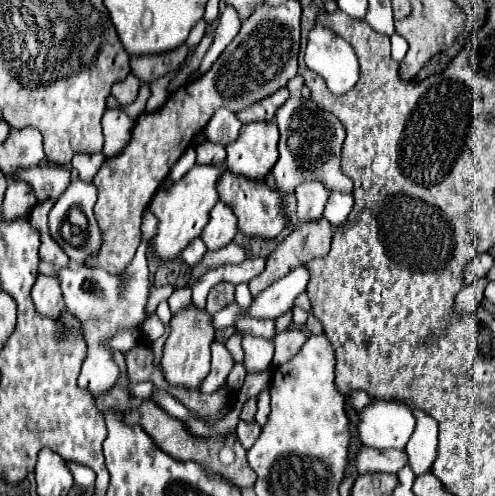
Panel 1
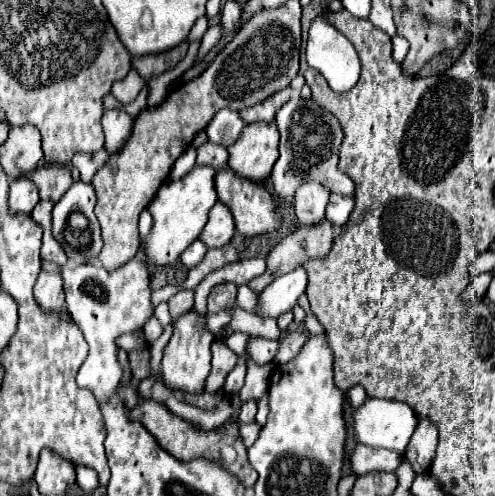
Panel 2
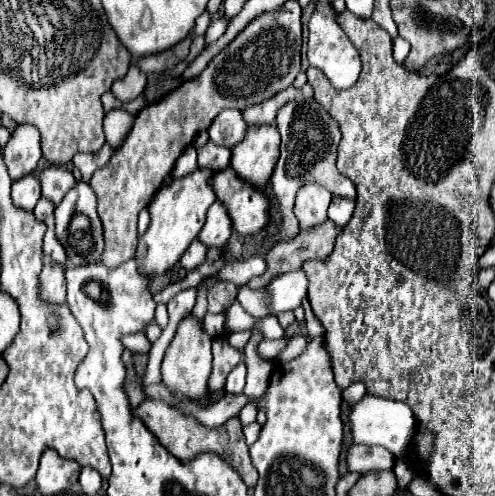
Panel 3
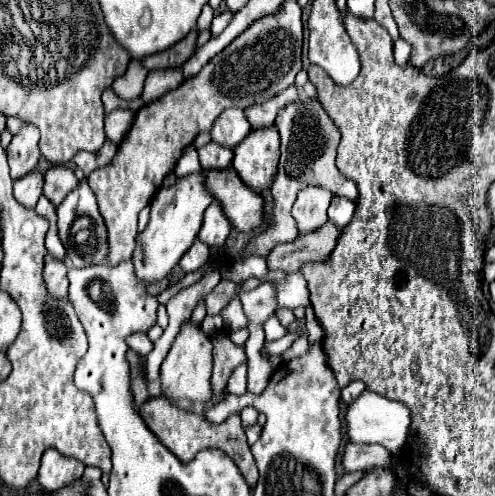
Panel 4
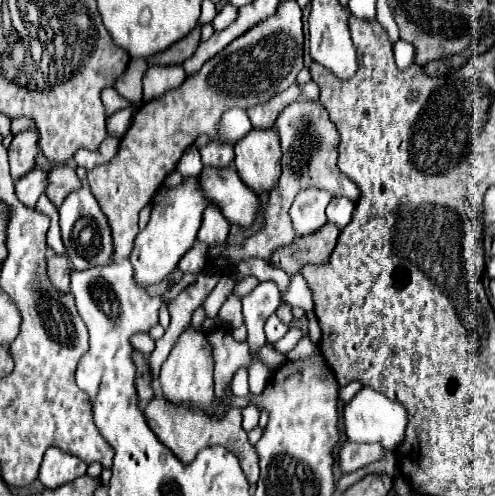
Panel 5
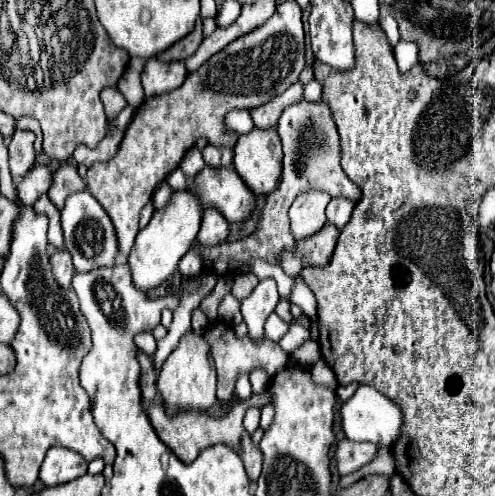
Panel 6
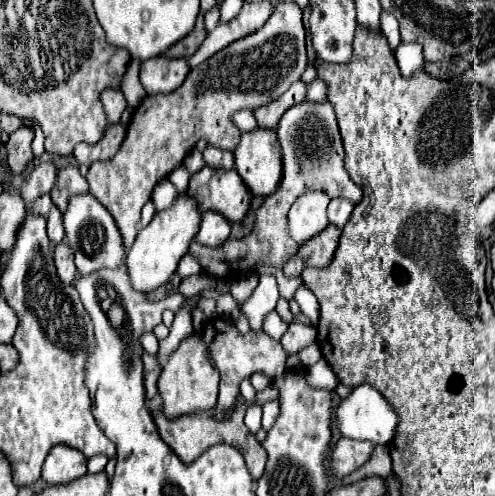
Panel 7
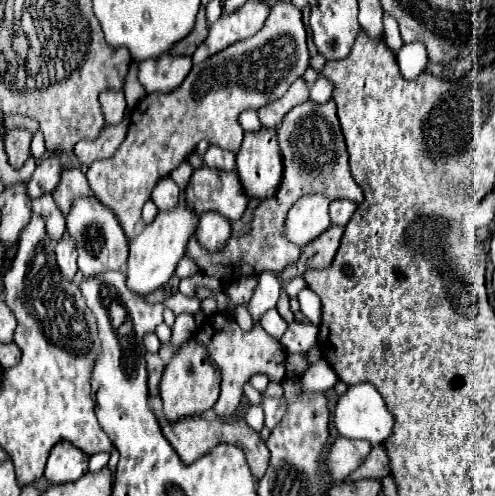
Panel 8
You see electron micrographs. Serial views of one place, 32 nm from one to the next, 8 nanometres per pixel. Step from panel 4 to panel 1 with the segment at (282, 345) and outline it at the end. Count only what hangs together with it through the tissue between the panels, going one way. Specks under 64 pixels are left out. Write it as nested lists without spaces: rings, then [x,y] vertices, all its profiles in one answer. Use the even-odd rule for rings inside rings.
[[[240,332],[242,334],[242,350],[244,350],[244,368],[248,374],[262,372],[270,366],[272,354],[274,354],[274,344],[266,338],[252,336],[250,332]]]

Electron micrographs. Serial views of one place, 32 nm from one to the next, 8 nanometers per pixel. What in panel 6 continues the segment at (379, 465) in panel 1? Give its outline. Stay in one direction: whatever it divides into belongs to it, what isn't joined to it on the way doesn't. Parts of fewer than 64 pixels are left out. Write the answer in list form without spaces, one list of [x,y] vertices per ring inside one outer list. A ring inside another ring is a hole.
[[[344,438],[336,450],[336,466],[338,466],[340,476],[356,472],[364,464],[372,462],[378,454],[378,448],[380,446],[372,444],[372,442],[352,442],[352,440]]]

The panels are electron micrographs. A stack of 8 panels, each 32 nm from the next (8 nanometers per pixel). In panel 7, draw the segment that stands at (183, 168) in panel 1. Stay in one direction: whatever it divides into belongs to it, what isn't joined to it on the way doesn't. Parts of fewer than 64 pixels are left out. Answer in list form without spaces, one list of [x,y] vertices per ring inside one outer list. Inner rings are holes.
[[[194,148],[194,150],[190,150],[190,154],[184,158],[184,162],[182,162],[182,166],[190,172],[190,174],[194,174],[196,170],[202,170],[204,168],[204,160],[202,160],[202,152],[198,150],[198,148]]]

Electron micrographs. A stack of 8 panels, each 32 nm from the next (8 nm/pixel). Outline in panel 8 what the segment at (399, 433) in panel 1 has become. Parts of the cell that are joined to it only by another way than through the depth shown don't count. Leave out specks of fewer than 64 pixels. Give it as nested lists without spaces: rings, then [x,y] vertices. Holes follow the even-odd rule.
[[[364,382],[364,384],[350,386],[348,392],[344,396],[340,396],[336,410],[334,410],[334,424],[336,424],[338,432],[346,438],[362,438],[372,444],[384,444],[392,434],[394,416],[388,412],[386,402],[380,396],[380,392],[376,392],[376,388],[372,388],[372,384]]]

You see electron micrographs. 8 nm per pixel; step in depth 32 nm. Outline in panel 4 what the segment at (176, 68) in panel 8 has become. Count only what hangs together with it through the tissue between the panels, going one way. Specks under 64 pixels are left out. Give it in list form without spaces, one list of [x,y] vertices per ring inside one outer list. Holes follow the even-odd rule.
[[[156,70],[150,72],[144,84],[144,92],[142,92],[142,100],[146,104],[150,104],[152,100],[164,96],[168,90],[174,90],[182,84],[182,72],[180,70]]]

